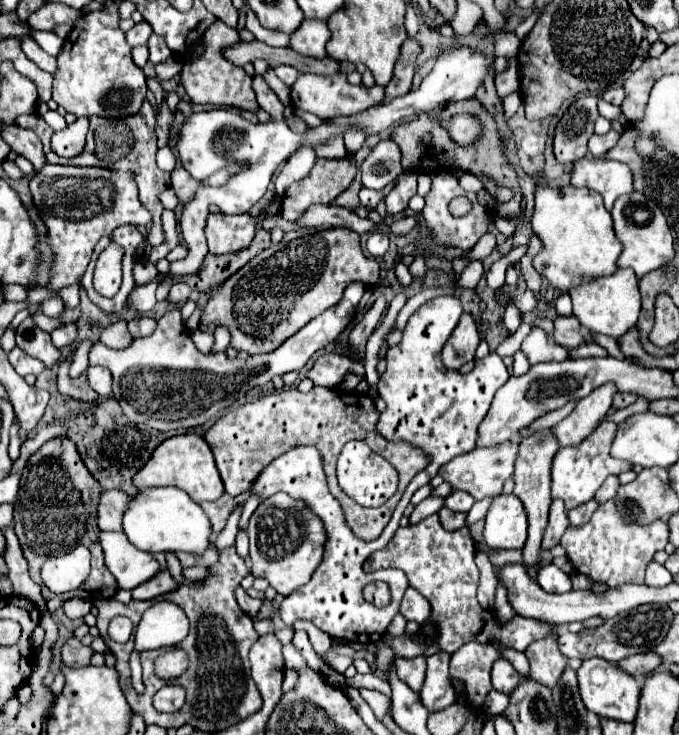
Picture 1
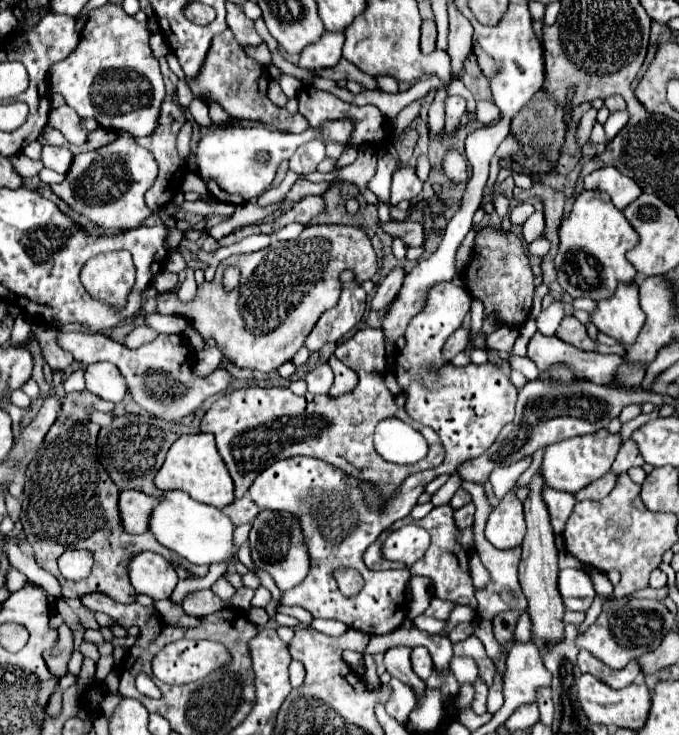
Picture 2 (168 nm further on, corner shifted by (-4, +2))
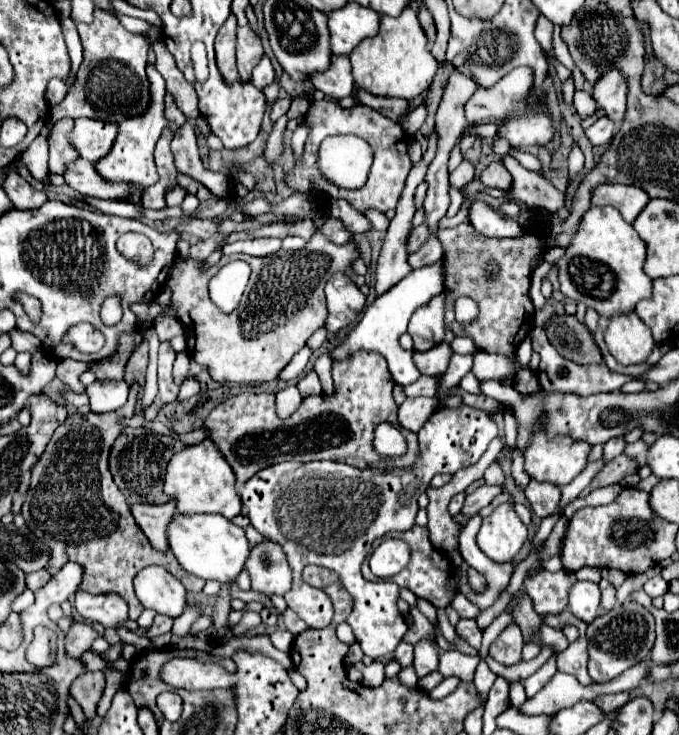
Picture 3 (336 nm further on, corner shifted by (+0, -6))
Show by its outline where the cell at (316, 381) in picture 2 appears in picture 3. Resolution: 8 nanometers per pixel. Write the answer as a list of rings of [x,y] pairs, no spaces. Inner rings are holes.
[[[315,371],[307,373],[303,379],[297,381],[297,389],[301,393],[301,397],[309,397],[309,395],[319,395],[321,393],[321,383]]]

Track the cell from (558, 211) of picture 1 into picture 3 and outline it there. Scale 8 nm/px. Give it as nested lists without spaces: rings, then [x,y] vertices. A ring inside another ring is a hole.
[[[591,207],[579,225],[573,243],[567,247],[565,257],[557,261],[561,293],[569,299],[583,301],[605,317],[619,313],[633,313],[641,299],[651,297],[653,279],[643,273],[645,243],[619,211],[613,207]]]

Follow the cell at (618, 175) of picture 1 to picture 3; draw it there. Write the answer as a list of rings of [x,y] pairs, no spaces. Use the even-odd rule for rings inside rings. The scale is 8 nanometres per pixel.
[[[601,185],[593,191],[593,199],[591,199],[591,205],[599,205],[599,207],[611,205],[619,209],[619,213],[627,223],[633,223],[647,203],[649,203],[649,195],[643,189],[631,185]]]

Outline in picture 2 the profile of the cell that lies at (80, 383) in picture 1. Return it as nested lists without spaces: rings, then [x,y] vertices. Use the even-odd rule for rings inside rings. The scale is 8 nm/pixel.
[[[75,391],[63,397],[57,421],[45,435],[35,459],[27,467],[27,481],[23,489],[23,517],[27,519],[25,539],[33,549],[37,565],[55,575],[57,579],[57,557],[61,553],[65,553],[67,549],[89,549],[95,553],[93,571],[87,579],[79,583],[61,581],[63,597],[83,597],[87,593],[99,591],[109,595],[111,599],[117,599],[119,603],[133,603],[135,589],[129,583],[125,563],[131,555],[139,551],[155,551],[199,577],[203,577],[209,567],[187,563],[187,559],[157,543],[157,539],[151,533],[129,535],[121,529],[117,509],[119,489],[97,461],[95,441],[99,425],[91,425],[87,421],[91,409],[111,411],[111,407],[111,403],[99,399],[97,395],[91,395],[89,391]]]

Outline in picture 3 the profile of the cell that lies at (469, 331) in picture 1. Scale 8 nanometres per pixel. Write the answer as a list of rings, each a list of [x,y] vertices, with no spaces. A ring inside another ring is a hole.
[[[447,343],[435,345],[431,351],[413,351],[415,367],[421,371],[421,375],[443,375],[449,365],[451,349]]]

